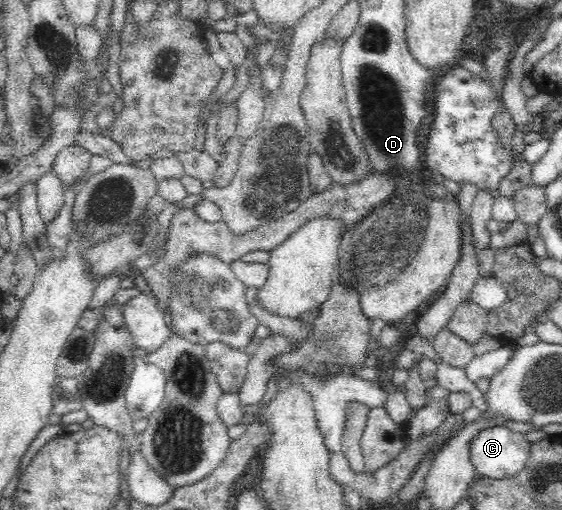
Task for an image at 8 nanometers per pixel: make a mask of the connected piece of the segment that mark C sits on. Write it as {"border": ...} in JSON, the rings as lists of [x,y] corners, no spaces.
{"border":[[[493,425],[479,429],[471,439],[468,449],[470,462],[477,474],[481,477],[489,477],[496,482],[515,475],[523,468],[529,458],[530,443],[523,433],[515,432],[507,426]]]}

